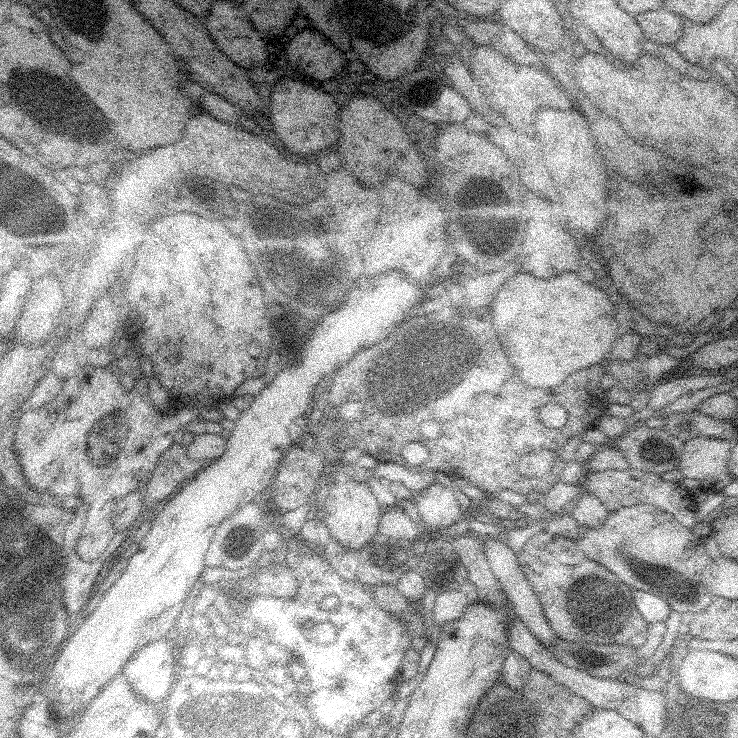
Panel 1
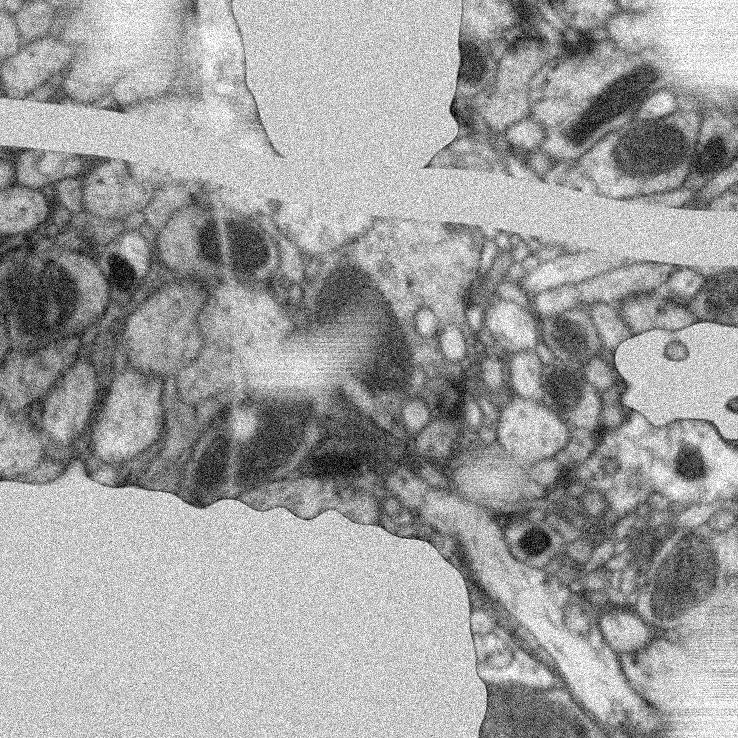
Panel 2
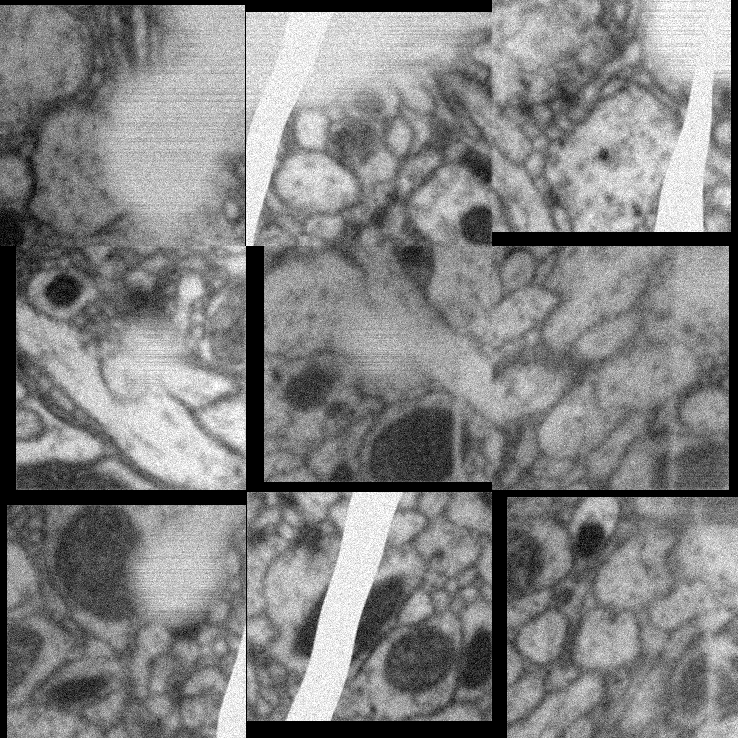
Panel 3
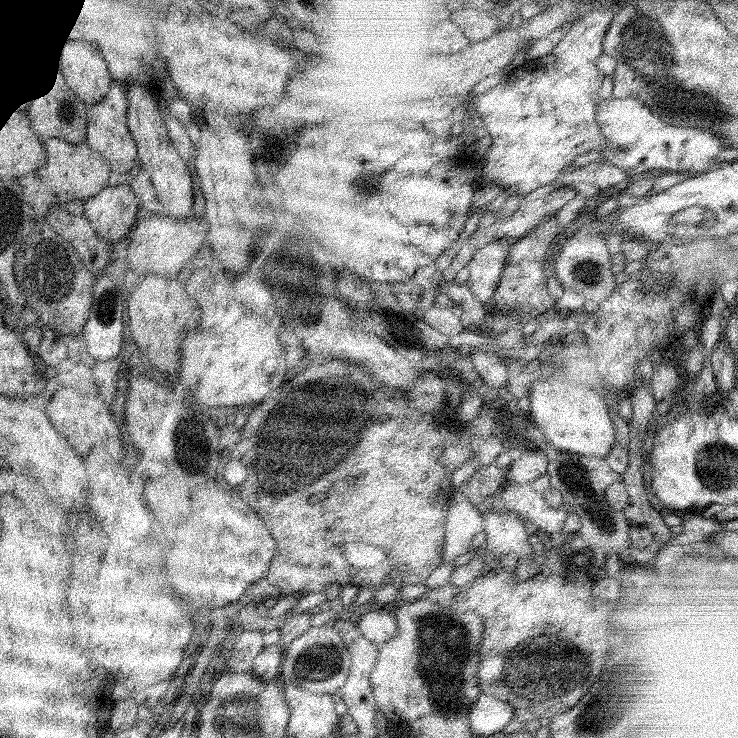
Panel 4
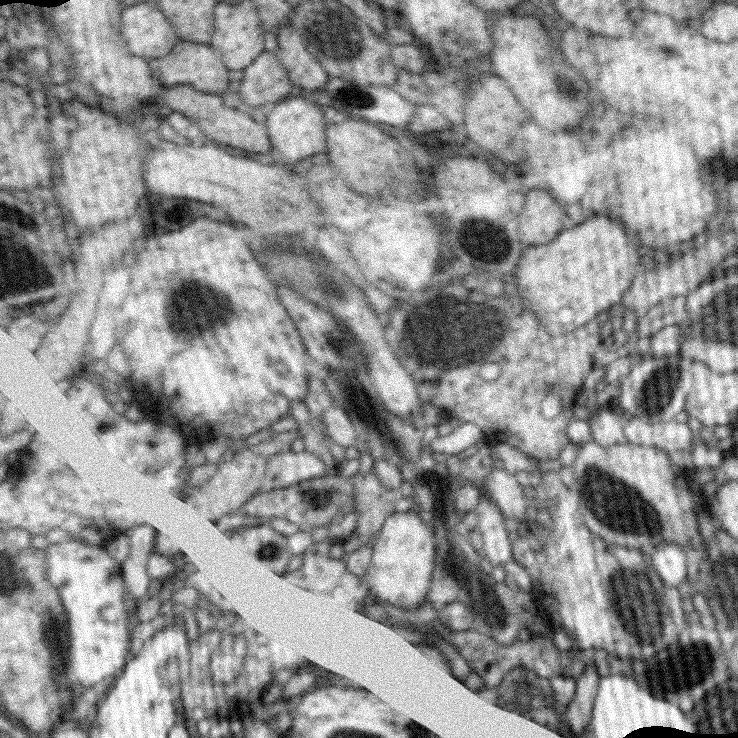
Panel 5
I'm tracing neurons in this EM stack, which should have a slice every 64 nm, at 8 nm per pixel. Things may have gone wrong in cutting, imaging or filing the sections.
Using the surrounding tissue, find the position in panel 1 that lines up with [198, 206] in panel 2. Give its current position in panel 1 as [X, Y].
[522, 186]

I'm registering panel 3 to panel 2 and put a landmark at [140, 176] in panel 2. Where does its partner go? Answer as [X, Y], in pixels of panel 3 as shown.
[598, 403]

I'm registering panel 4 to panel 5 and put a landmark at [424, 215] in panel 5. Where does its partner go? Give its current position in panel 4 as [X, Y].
[193, 386]

